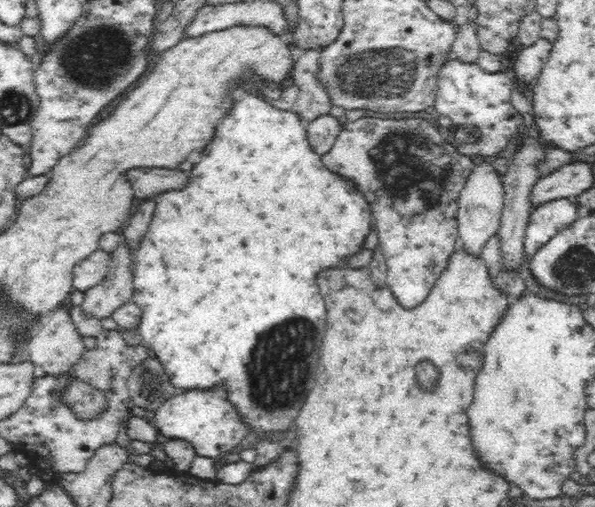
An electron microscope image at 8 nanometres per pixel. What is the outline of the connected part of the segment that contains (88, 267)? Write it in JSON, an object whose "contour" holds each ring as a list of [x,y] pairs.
{"contour":[[[96,250],[80,260],[73,271],[74,290],[86,292],[89,288],[99,286],[107,276],[111,256],[104,250]]]}

